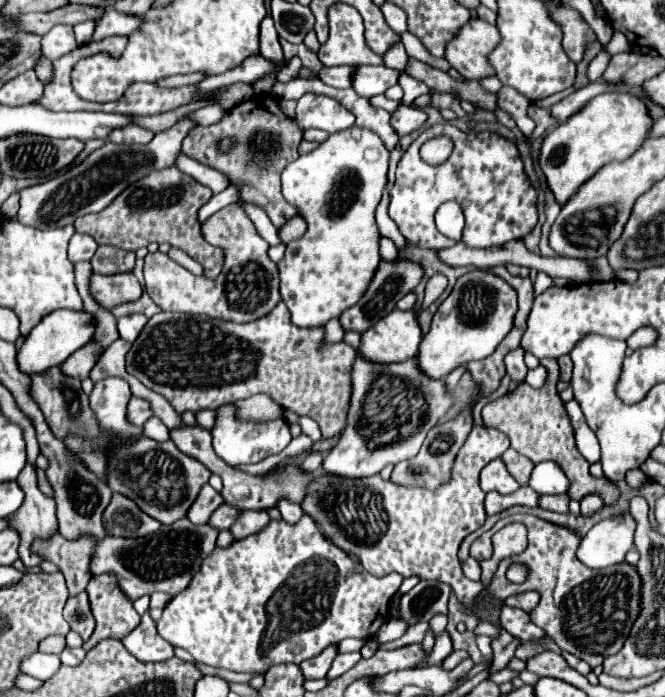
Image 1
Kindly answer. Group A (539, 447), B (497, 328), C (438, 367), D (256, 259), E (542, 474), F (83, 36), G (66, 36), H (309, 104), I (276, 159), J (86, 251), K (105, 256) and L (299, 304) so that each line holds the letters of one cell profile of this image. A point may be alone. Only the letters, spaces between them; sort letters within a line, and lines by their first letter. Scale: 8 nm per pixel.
A
B C
D
E
F
G
H
I
J
K
L

